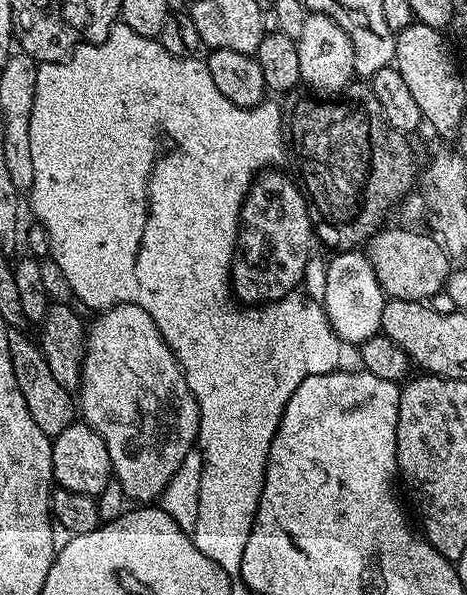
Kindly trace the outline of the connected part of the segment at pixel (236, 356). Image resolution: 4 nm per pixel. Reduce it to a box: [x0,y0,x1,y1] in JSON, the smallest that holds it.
[27,23,342,579]

